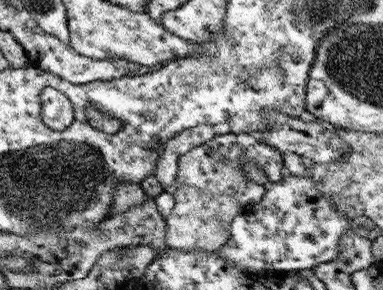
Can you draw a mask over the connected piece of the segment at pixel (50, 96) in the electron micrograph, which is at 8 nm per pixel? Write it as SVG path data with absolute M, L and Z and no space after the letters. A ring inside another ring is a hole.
M46 87L42 91L42 120L49 129L63 131L74 120L73 106L60 91Z

